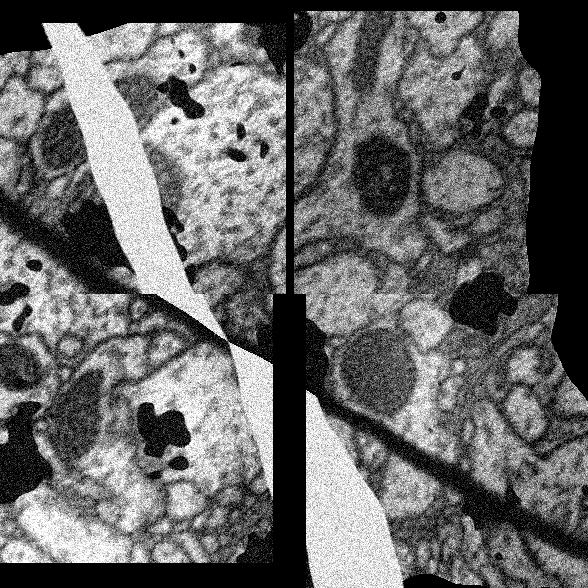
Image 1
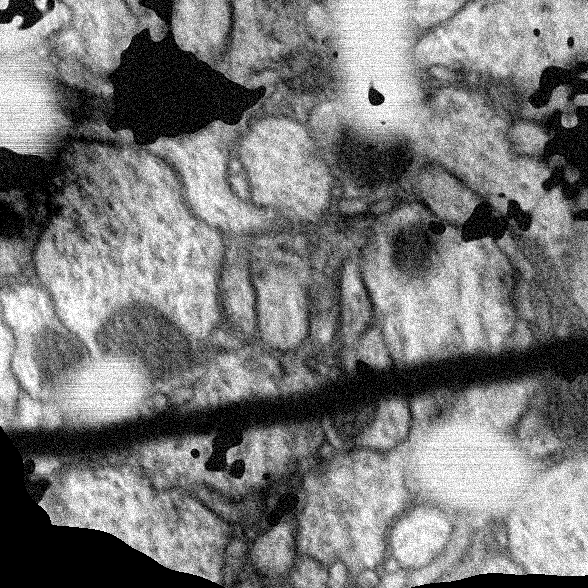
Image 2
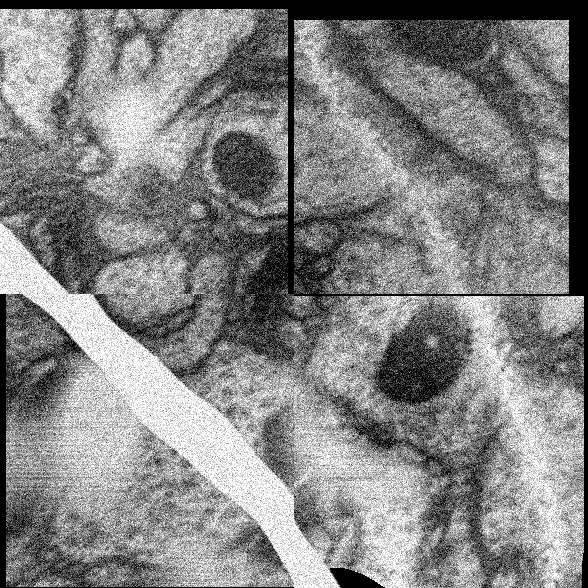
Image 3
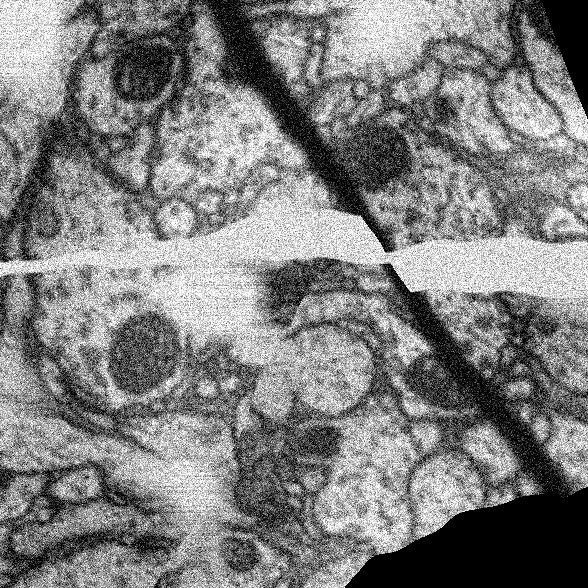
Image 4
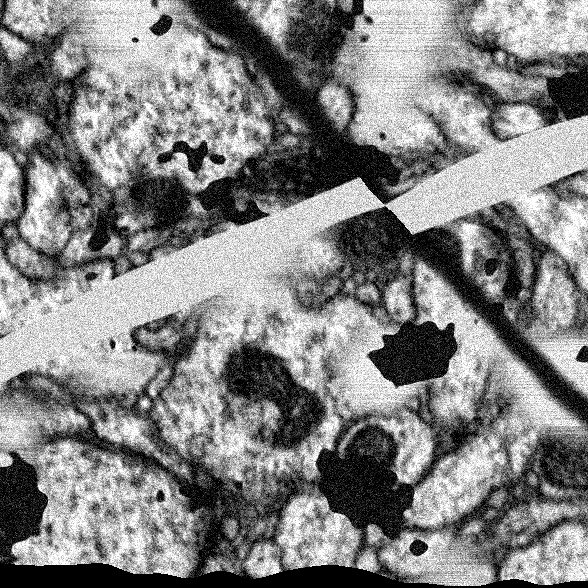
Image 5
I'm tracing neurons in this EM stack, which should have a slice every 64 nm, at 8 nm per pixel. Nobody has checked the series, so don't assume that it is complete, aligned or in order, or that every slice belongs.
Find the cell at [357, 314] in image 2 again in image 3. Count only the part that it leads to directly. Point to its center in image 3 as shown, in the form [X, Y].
[249, 226]

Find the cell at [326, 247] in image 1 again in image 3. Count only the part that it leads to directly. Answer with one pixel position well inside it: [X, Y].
[170, 325]

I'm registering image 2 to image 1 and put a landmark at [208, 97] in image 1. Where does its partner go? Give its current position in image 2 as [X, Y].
[64, 281]

